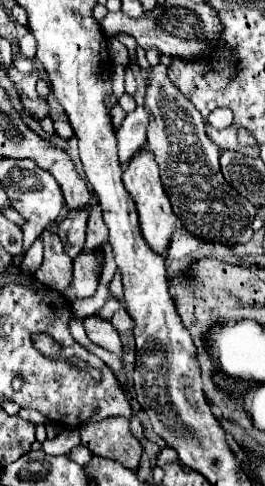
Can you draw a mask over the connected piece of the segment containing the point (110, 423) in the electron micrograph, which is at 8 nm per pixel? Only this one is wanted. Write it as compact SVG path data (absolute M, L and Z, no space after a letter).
M107 417L103 421L89 421L81 429L83 445L95 455L123 463L127 469L137 469L143 453L141 443L133 437L129 429L129 419Z

